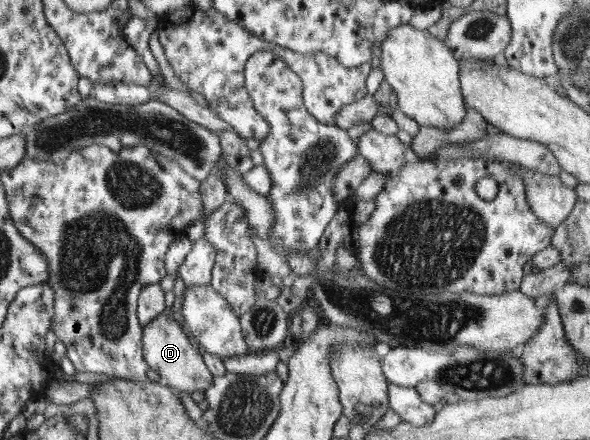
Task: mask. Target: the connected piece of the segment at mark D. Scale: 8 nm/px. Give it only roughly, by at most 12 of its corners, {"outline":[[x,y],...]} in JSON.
{"outline":[[170,310],[146,324],[146,362],[176,392],[214,376]]}

